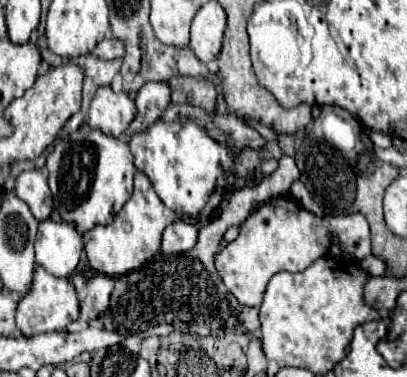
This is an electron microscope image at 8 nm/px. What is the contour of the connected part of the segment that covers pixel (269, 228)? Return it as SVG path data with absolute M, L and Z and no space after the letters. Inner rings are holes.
M279 195L257 207L257 215L251 213L241 225L239 235L223 251L219 251L215 265L241 305L259 307L267 281L279 271L305 271L313 261L329 251L331 237L337 237L343 251L363 259L371 255L369 223L361 213L351 215L313 215L293 195Z

